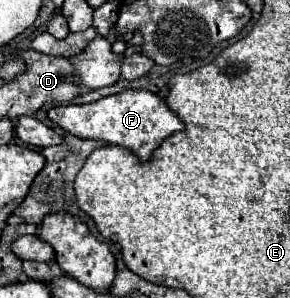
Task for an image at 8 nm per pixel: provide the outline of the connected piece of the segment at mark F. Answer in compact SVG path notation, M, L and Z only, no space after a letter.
M124 90L120 94L104 96L96 102L88 102L88 104L54 106L48 110L48 118L68 134L74 134L78 138L102 140L112 146L128 148L140 160L148 160L150 154L158 148L158 144L166 136L184 128L184 124L168 108L168 104L160 96L156 96L148 90Z

